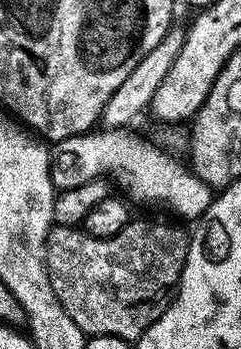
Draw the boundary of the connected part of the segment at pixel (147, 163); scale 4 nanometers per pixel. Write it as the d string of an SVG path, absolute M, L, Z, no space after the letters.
M126 128L88 131L80 133L78 137L70 137L64 141L56 141L50 146L51 155L51 183L56 190L76 189L85 183L102 178L103 168L110 157L123 157L123 169L131 178L127 181L126 196L136 206L160 205L168 209L176 218L202 218L203 212L211 206L213 190L186 164L174 161L170 152L158 149L147 141L138 141L133 134L127 133Z

